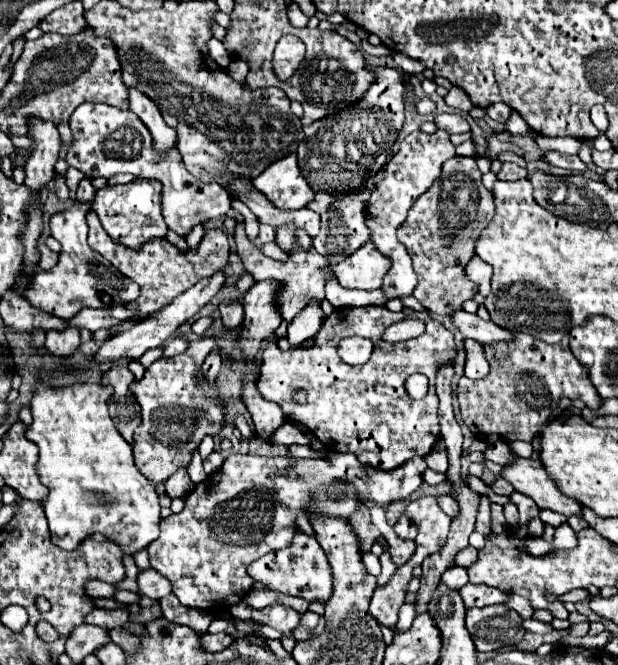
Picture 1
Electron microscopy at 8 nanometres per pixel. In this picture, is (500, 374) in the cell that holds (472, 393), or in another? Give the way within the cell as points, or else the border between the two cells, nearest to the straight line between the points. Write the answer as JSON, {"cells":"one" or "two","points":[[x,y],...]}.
{"cells":"one","points":[[489,386]]}

